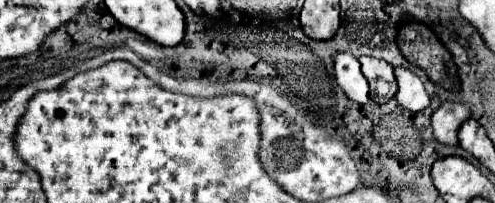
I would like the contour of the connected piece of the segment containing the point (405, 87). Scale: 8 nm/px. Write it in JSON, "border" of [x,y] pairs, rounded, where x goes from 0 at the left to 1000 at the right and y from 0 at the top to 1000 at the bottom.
{"border":[[[802,330],[798,340],[798,389],[802,389],[802,498],[810,527],[842,557],[867,517],[867,468],[855,429],[855,399],[826,340]]]}

